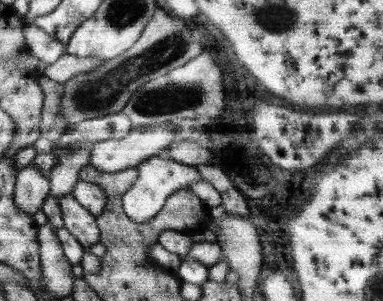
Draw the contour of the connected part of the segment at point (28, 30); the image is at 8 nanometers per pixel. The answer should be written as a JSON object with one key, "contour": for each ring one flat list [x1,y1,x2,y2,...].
{"contour":[[27,24,23,28,23,35,25,35,27,52,47,65,53,64,65,50,65,43,55,40,53,36,34,24]]}

